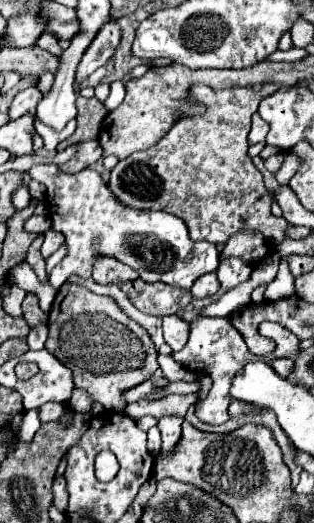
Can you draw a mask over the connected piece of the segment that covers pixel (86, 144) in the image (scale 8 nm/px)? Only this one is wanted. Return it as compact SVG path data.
M82 141L78 147L78 153L64 165L60 165L62 171L66 173L78 173L82 169L86 169L88 165L96 163L102 157L102 149L98 145L98 141Z

